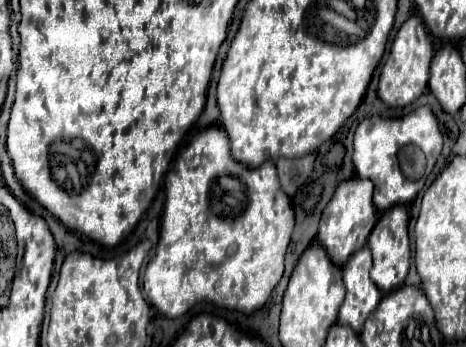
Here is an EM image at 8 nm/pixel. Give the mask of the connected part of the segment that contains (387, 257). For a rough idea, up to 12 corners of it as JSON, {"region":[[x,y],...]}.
{"region":[[408,210],[380,214],[368,240],[370,276],[382,292],[410,268]]}

